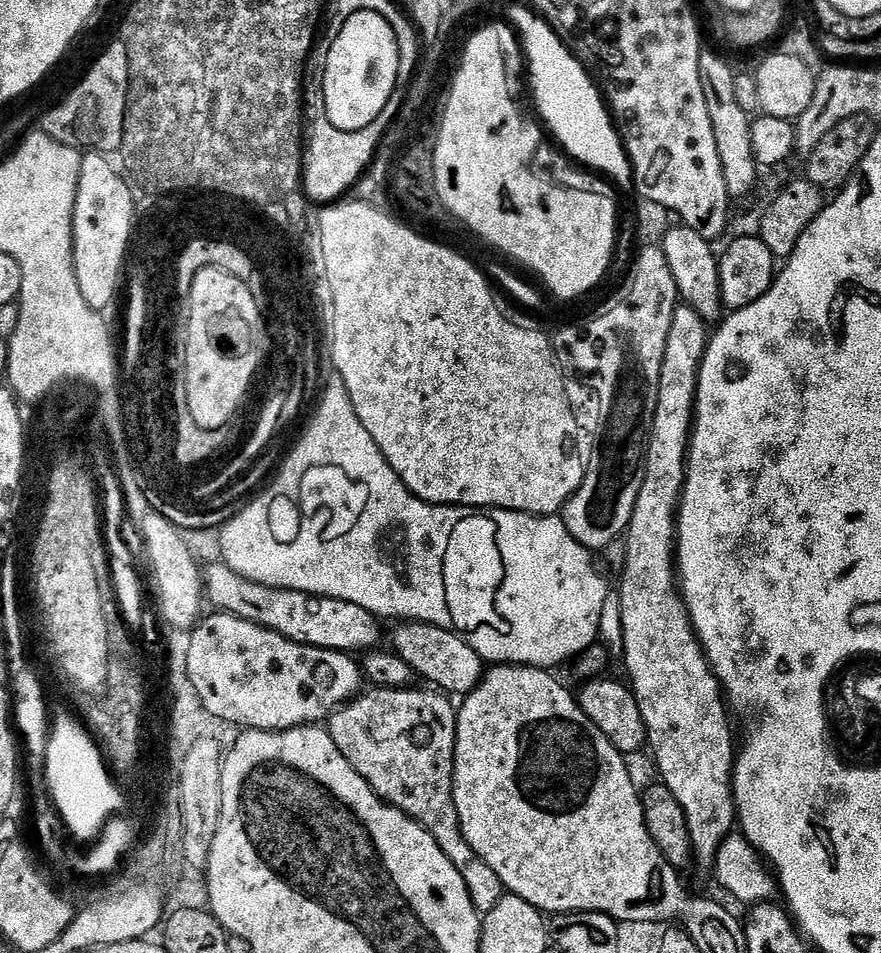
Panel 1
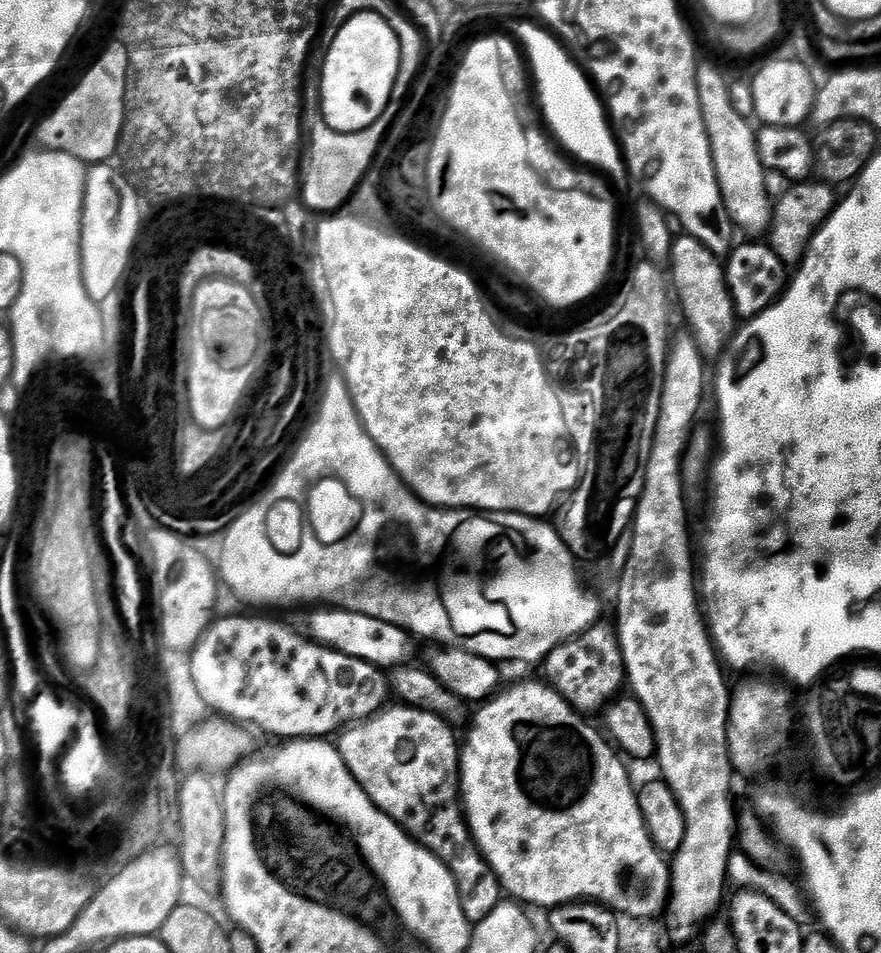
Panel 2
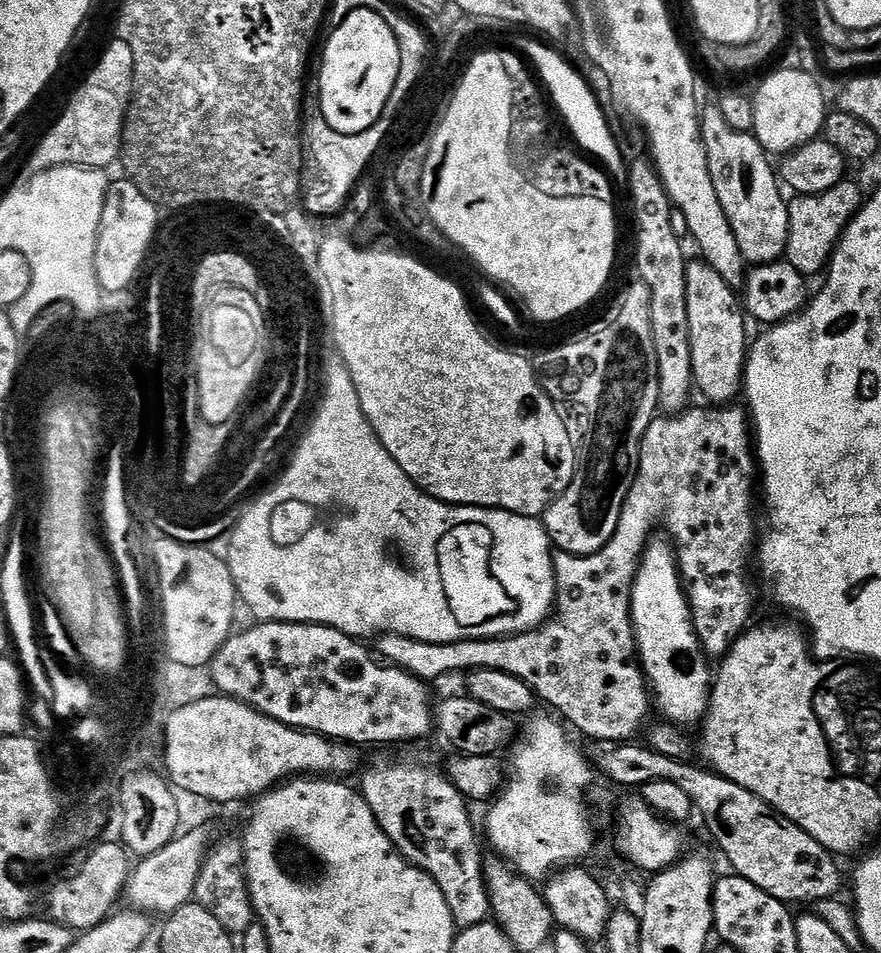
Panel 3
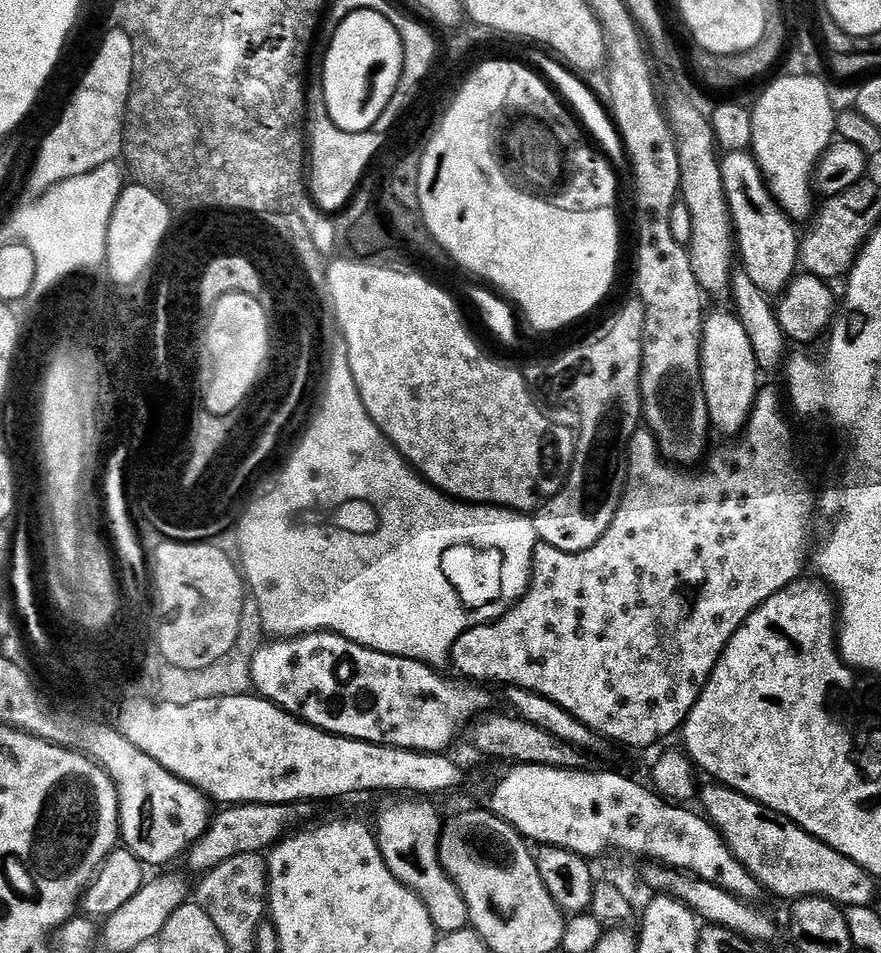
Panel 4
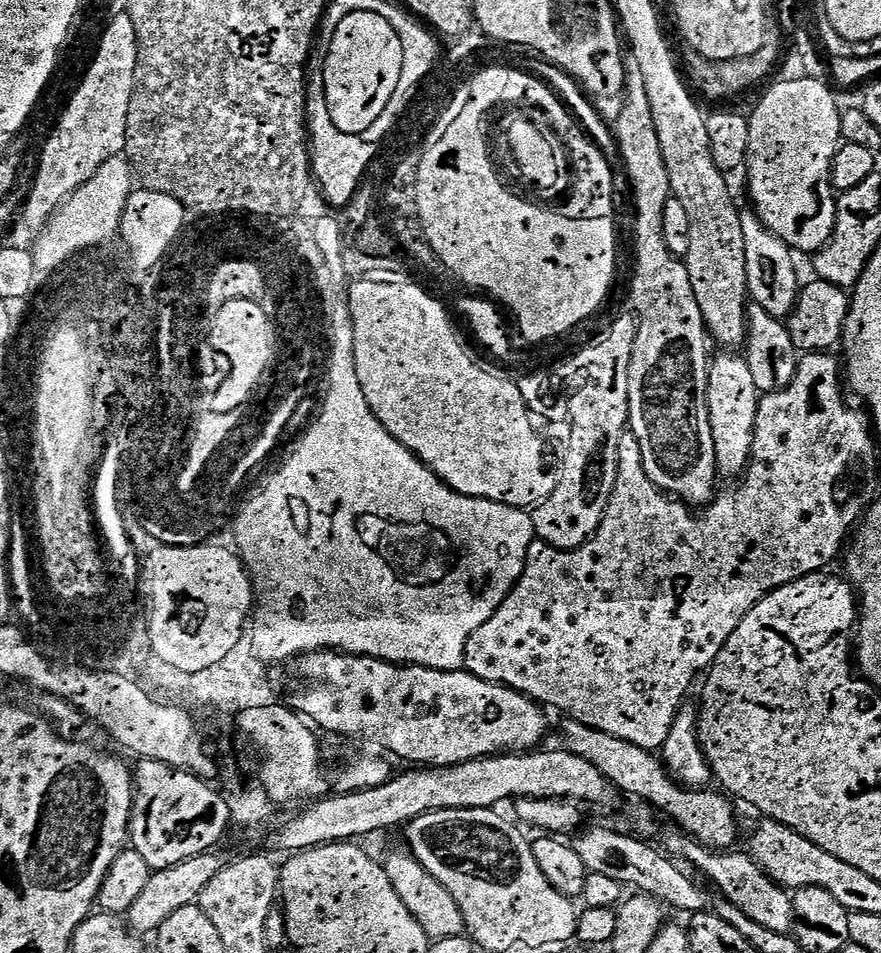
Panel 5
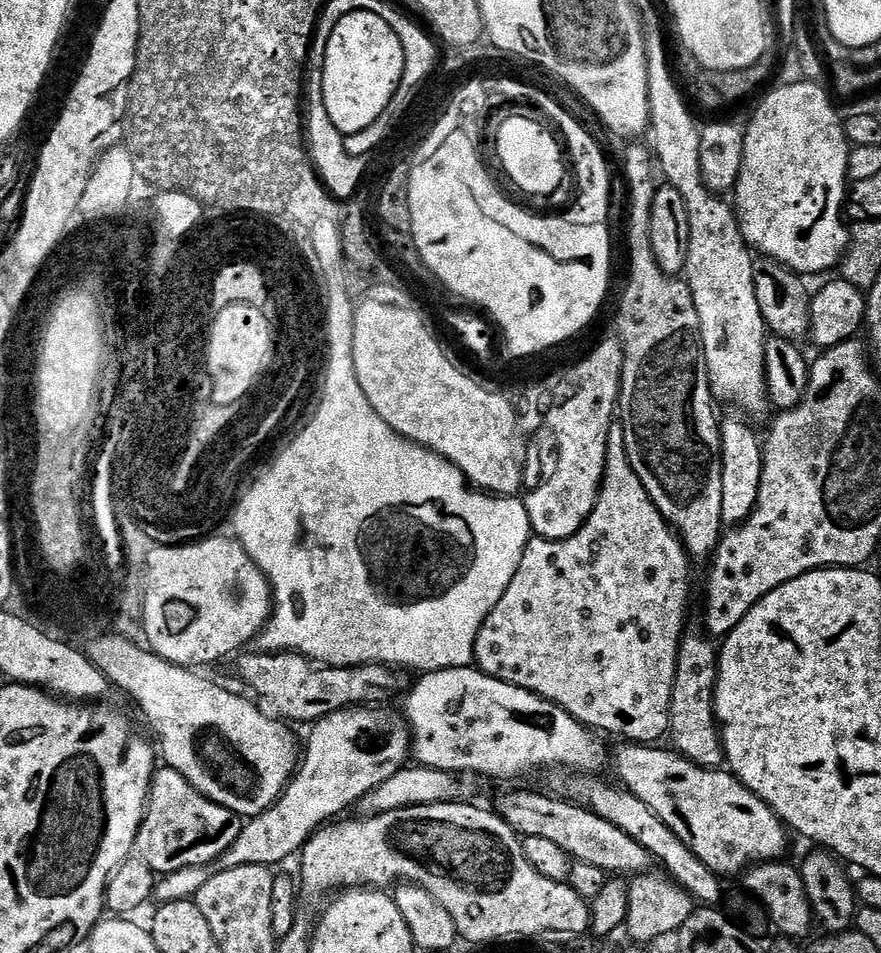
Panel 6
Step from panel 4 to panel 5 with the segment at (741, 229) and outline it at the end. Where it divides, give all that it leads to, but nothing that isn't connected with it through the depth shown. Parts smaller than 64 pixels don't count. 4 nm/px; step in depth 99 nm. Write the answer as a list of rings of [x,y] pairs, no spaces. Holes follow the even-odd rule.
[[[741,211],[742,234],[746,242],[746,272],[748,274],[748,295],[766,314],[775,320],[787,321],[796,310],[800,298],[802,279],[796,273],[796,260],[793,249],[776,237],[760,221],[755,211]],[[793,256],[793,257],[792,257]]]

